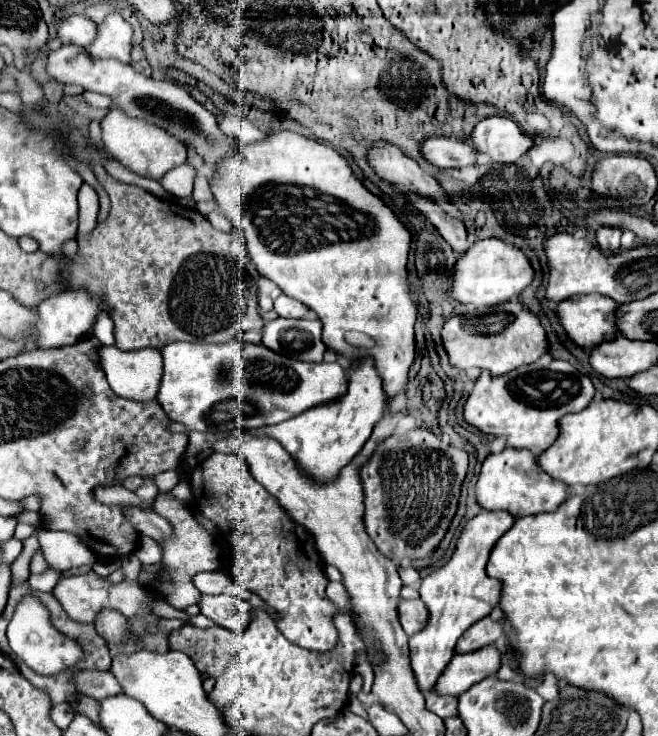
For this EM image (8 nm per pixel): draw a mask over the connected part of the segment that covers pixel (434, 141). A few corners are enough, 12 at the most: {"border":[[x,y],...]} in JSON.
{"border":[[428,137],[422,155],[438,169],[476,165],[468,141]]}

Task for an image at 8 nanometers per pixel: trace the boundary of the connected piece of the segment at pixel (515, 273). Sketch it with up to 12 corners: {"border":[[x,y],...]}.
{"border":[[484,239],[458,259],[448,291],[490,307],[534,281],[524,251]]}

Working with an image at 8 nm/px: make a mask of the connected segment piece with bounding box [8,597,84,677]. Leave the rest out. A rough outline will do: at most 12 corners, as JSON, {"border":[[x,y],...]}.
{"border":[[34,597],[18,603],[10,649],[38,675],[84,657],[76,639],[50,625]]}

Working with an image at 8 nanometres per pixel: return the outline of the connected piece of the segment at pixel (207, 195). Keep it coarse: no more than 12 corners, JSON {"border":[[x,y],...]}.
{"border":[[196,177],[192,199],[210,201],[210,187],[204,177]]}

